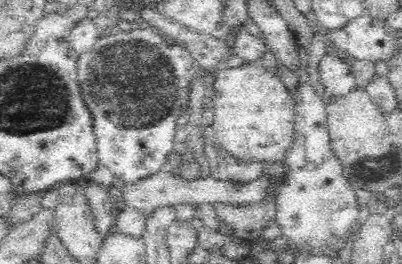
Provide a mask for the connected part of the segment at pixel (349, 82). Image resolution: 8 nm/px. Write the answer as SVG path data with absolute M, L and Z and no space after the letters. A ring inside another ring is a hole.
M324 56L318 66L320 81L326 92L332 97L348 95L352 90L359 88L356 82L353 63L339 56Z

